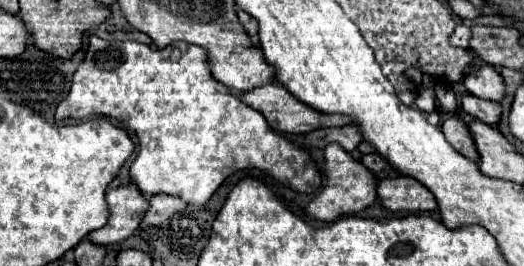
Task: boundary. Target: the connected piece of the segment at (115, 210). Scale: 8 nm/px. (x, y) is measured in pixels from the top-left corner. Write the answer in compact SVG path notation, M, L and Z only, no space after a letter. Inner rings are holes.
M136 185L116 187L110 193L106 193L106 199L108 199L108 211L110 211L108 221L104 227L88 235L90 241L102 247L120 243L126 237L130 237L134 229L140 225L148 207L148 201L144 199L144 195L138 191Z

